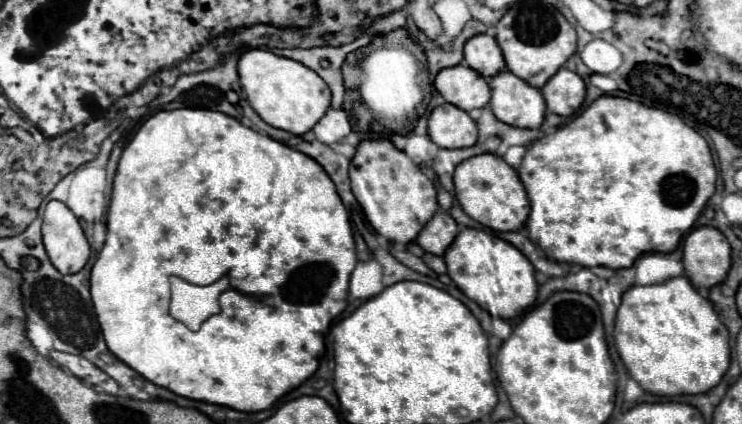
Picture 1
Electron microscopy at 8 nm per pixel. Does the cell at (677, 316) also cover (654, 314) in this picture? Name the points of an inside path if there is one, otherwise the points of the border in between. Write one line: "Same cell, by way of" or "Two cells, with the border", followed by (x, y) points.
Same cell, by way of (666, 307)

